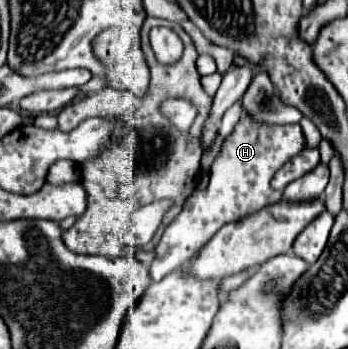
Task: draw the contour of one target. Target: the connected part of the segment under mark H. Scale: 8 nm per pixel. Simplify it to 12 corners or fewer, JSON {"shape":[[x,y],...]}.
{"shape":[[243,117],[167,225],[161,281],[223,225],[281,201],[273,175],[301,153],[299,125]]}

